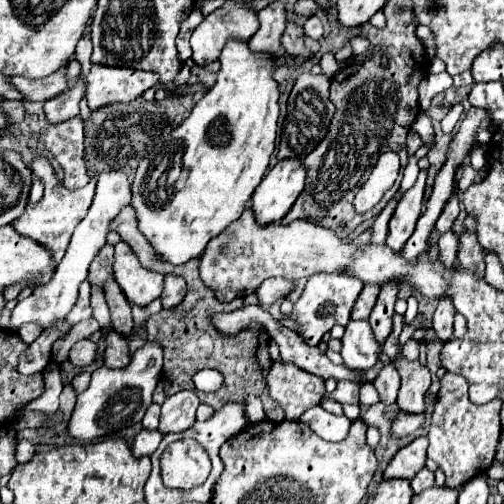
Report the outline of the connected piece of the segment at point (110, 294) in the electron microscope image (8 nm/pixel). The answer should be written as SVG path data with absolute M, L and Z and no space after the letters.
M108 278L104 282L104 296L116 332L128 336L132 332L132 306L128 306L128 300L124 298L124 294L120 294L120 286L116 286L114 278Z

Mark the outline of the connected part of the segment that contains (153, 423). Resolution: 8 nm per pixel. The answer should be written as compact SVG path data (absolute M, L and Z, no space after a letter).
M152 404L146 410L146 416L144 416L142 424L144 424L144 428L150 428L150 430L156 430L158 428L158 404Z

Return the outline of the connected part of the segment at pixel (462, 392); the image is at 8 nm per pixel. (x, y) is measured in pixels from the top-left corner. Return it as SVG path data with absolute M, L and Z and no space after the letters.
M446 372L440 378L440 390L434 402L432 424L428 432L428 458L434 460L446 474L446 486L460 488L470 478L484 474L494 460L498 436L500 436L500 406L502 400L490 400L484 406L476 406L468 400L468 384L458 374Z

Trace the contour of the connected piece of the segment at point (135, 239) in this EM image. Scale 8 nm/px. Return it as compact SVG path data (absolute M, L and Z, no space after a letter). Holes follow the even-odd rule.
M124 206L120 210L120 214L110 222L110 230L120 234L122 242L132 246L134 254L138 256L138 260L144 268L160 272L160 274L182 276L188 284L188 294L186 294L184 302L180 306L176 306L174 310L162 310L162 312L154 314L146 326L148 340L158 342L164 348L164 370L162 370L164 392L168 396L172 396L178 390L190 390L194 386L192 376L204 368L212 368L212 370L222 372L224 382L222 382L220 390L216 390L216 392L210 392L210 394L198 392L198 398L202 404L208 404L214 410L218 410L220 406L224 406L224 402L244 404L246 394L260 396L262 390L266 388L266 374L270 370L270 366L258 366L258 352L256 350L262 344L268 344L268 338L262 332L262 328L260 328L260 334L246 334L246 332L256 332L256 330L242 330L234 336L220 334L216 330L216 326L212 324L212 316L220 312L218 308L228 310L228 304L218 302L216 296L210 294L210 290L200 282L200 276L198 276L198 262L200 260L186 262L184 266L172 266L168 262L160 262L156 258L156 254L152 254L152 246L148 246L148 240L140 234L140 230L136 226L136 214L130 206ZM242 350L244 350L244 354L240 354Z

